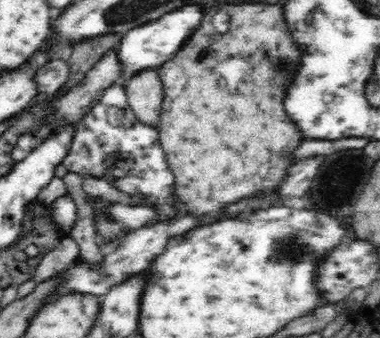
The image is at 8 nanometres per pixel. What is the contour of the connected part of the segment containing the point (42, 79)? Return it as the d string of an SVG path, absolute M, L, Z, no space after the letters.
M67 57L53 58L37 70L35 83L37 92L55 95L70 81L71 65Z

